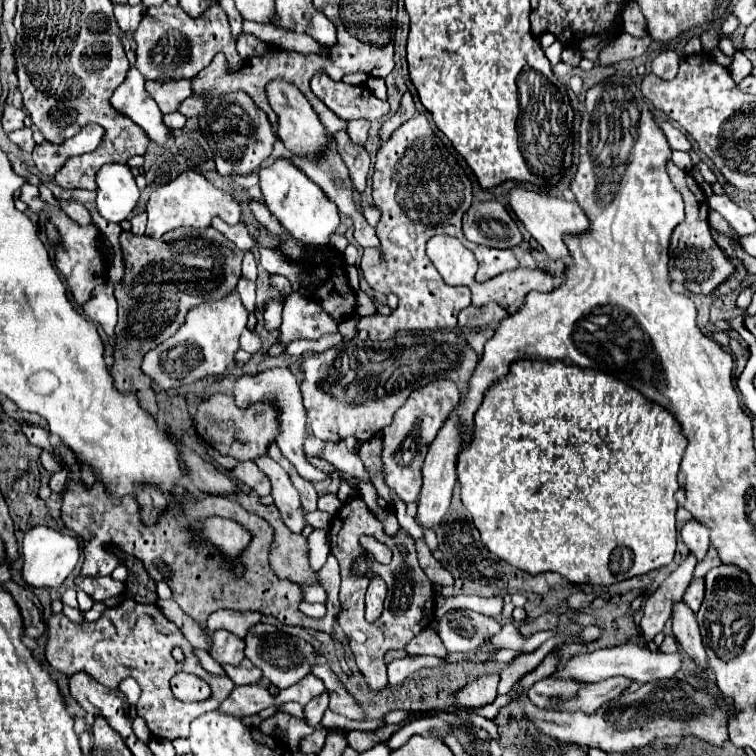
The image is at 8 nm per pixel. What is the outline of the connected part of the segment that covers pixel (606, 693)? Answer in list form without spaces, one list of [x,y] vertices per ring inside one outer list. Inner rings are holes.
[[[610,677],[598,683],[590,683],[588,687],[582,689],[582,693],[574,699],[568,701],[560,701],[558,703],[558,711],[586,711],[586,713],[594,713],[600,705],[616,699],[618,695],[626,693],[632,687],[632,679],[628,677]]]

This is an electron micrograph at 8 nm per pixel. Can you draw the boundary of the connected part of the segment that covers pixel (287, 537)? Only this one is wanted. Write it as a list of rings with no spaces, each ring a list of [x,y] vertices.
[[[244,492],[235,493],[233,499],[236,500],[248,511],[260,515],[266,519],[276,533],[276,545],[272,545],[272,569],[278,577],[290,579],[300,585],[316,585],[318,583],[318,573],[310,569],[308,561],[308,539],[302,535],[292,533],[280,513],[278,507],[272,505],[262,505],[257,496],[251,496]]]

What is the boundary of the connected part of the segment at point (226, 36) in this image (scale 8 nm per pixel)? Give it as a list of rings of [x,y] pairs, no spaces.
[[[166,1],[160,7],[148,7],[140,21],[140,27],[134,33],[134,39],[138,45],[136,69],[146,79],[192,79],[214,59],[216,53],[224,53],[232,65],[238,65],[242,61],[236,53],[236,39],[232,37],[228,15],[218,3],[208,7],[196,19],[188,17],[188,13],[184,13],[180,5],[170,7]]]

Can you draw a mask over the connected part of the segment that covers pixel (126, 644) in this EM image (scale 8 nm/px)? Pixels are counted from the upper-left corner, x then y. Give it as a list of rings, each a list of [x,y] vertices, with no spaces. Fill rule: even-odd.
[[[124,599],[116,607],[108,607],[102,611],[98,621],[84,621],[82,625],[72,623],[64,613],[54,613],[48,621],[48,643],[46,643],[46,659],[64,675],[72,677],[76,673],[88,673],[104,687],[118,687],[122,679],[132,677],[138,681],[142,695],[138,699],[138,715],[146,721],[148,729],[154,737],[162,737],[174,741],[178,737],[190,735],[190,723],[212,709],[218,709],[220,703],[232,693],[234,683],[222,675],[210,675],[194,655],[194,647],[182,635],[182,631],[168,621],[158,605],[134,603],[132,599]],[[174,647],[182,647],[186,661],[178,663],[172,657]],[[174,673],[194,673],[204,679],[212,687],[212,697],[204,703],[182,703],[172,695],[170,679]]]

